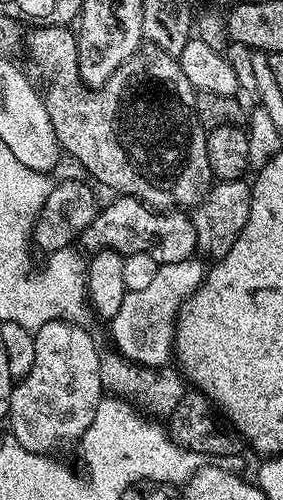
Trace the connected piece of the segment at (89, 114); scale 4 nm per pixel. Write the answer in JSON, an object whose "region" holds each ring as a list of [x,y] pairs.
{"region":[[[37,25],[34,26],[34,28],[34,31],[31,32],[30,35],[28,32],[27,35],[27,51],[29,47],[29,59],[31,62],[33,62],[33,71],[31,70],[31,75],[32,78],[35,80],[36,86],[40,90],[41,100],[45,102],[45,108],[47,109],[47,117],[51,117],[51,125],[55,129],[55,137],[61,143],[62,152],[64,152],[66,156],[70,155],[71,158],[78,159],[78,161],[81,162],[83,166],[85,166],[86,173],[84,172],[84,174],[86,176],[94,175],[94,177],[97,178],[103,186],[110,187],[110,189],[113,190],[113,193],[116,193],[117,195],[130,195],[131,197],[135,197],[139,202],[147,204],[148,207],[152,207],[154,211],[164,211],[166,209],[193,209],[195,206],[197,206],[197,204],[201,203],[205,195],[208,194],[210,187],[214,185],[215,180],[213,178],[213,170],[211,169],[211,165],[207,161],[207,141],[205,140],[207,131],[206,128],[201,126],[200,121],[197,120],[197,118],[195,117],[195,101],[197,100],[197,91],[191,85],[191,81],[187,81],[187,77],[183,77],[183,69],[181,68],[180,62],[178,62],[178,60],[174,58],[174,56],[167,54],[166,51],[157,51],[156,53],[154,53],[152,50],[149,50],[149,52],[145,51],[146,49],[141,49],[138,50],[136,55],[130,57],[130,59],[127,60],[127,62],[124,63],[123,66],[121,66],[120,69],[118,69],[118,71],[115,72],[107,82],[105,82],[101,87],[96,88],[96,90],[93,90],[86,87],[85,82],[81,80],[81,74],[79,73],[79,65],[77,64],[76,34],[74,34],[74,32],[70,30],[68,26],[47,27],[44,25]]]}

